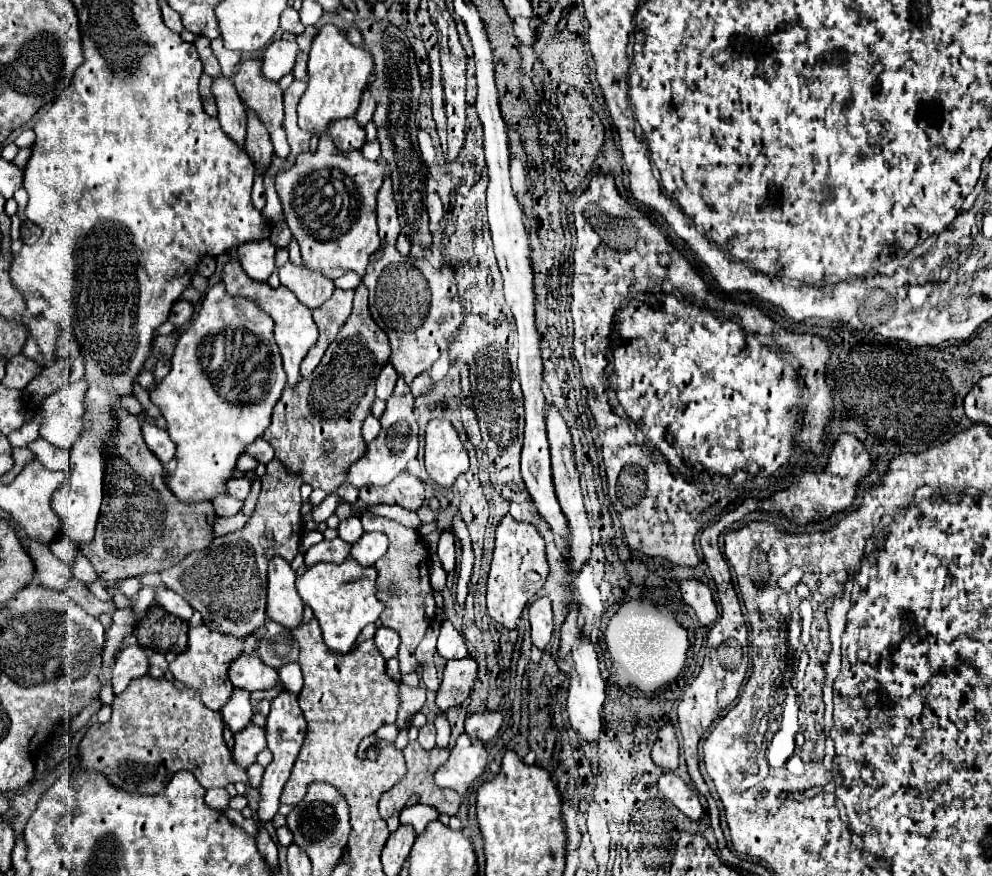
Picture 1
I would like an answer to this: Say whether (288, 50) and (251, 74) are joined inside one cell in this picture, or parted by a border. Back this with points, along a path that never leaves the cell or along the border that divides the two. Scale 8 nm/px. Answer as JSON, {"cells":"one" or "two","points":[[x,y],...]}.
{"cells":"two","points":[[262,58],[263,75],[269,78],[269,80],[274,80],[275,82],[279,81]]}

